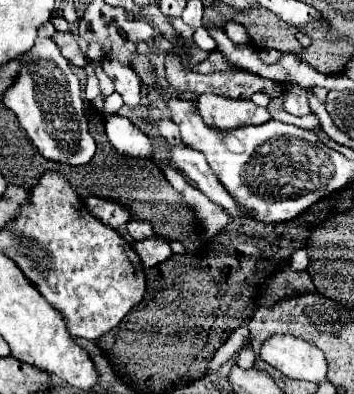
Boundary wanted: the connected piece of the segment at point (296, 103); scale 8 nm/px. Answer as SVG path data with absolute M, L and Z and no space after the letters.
M287 82L285 84L285 96L283 96L283 110L293 114L293 116L307 116L311 114L309 108L309 98L307 98L307 88L295 84L295 82Z

